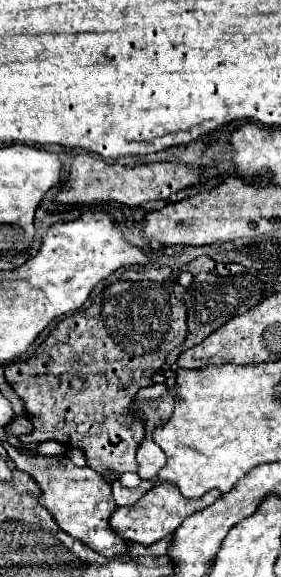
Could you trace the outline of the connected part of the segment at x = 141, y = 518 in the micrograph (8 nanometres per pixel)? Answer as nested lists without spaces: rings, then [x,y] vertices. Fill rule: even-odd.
[[[159,482],[159,484],[155,484],[155,488],[149,490],[149,494],[145,494],[145,498],[139,500],[137,504],[125,506],[125,508],[117,508],[115,514],[111,516],[111,528],[113,528],[121,538],[125,538],[125,540],[129,540],[129,542],[137,542],[137,544],[149,546],[149,544],[157,542],[157,540],[173,534],[173,530],[177,530],[177,526],[181,526],[181,522],[183,522],[187,516],[191,516],[191,514],[207,508],[207,506],[213,504],[219,496],[221,496],[219,490],[209,490],[205,496],[191,500],[191,498],[183,498],[183,494],[181,494],[181,492],[177,490],[177,486],[173,486],[171,482]]]

